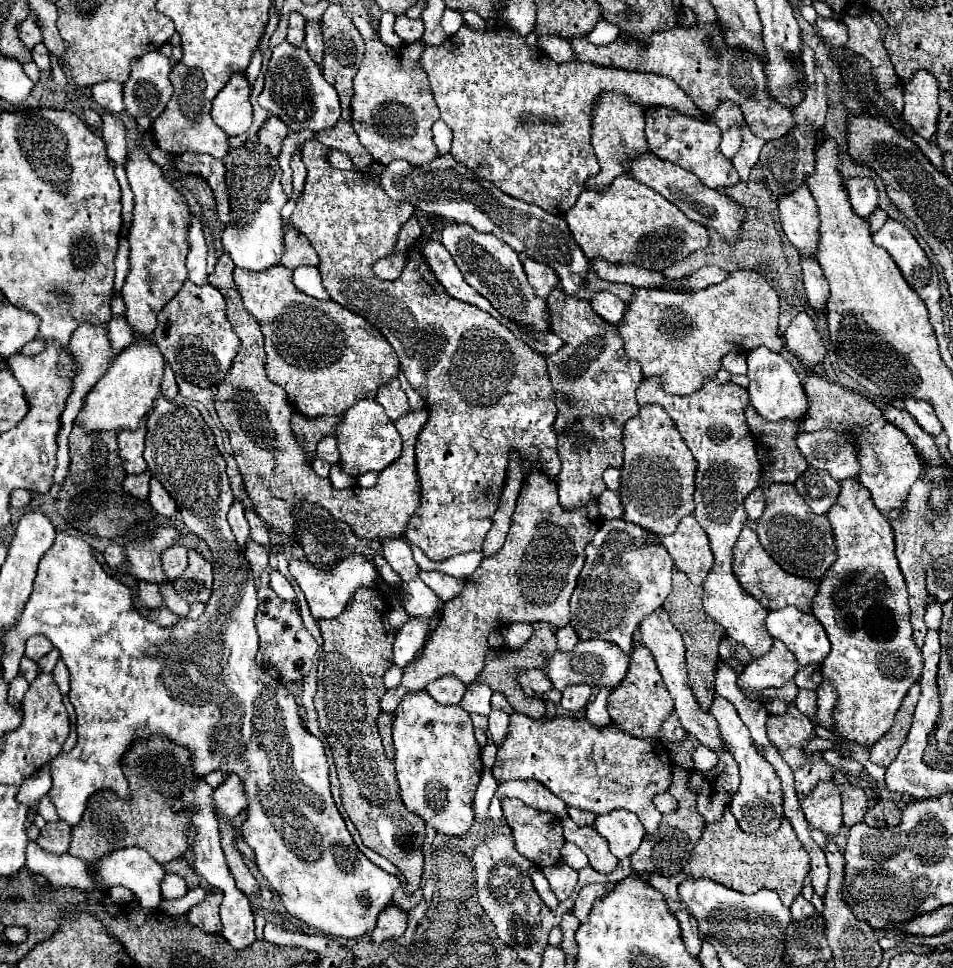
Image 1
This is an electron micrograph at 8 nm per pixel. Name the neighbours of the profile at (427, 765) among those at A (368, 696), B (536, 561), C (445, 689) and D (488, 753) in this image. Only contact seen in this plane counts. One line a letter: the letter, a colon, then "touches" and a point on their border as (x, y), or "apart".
A: touches (400, 796)
B: touches (407, 694)
C: touches (438, 701)
D: touches (481, 759)

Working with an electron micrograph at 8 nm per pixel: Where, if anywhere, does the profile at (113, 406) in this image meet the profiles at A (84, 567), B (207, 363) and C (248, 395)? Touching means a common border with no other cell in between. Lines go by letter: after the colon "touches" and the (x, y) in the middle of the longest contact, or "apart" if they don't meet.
A: touches (153, 404)
B: touches (159, 349)
C: apart

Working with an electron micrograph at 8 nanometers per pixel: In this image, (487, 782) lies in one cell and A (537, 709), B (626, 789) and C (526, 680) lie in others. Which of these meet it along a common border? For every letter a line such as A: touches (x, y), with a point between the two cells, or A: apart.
A: apart
B: touches (494, 777)
C: apart

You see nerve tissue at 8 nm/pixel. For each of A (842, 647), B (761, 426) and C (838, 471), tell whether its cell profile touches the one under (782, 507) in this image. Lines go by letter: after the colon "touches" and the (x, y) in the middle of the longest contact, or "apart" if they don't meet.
A: touches (834, 546)
B: touches (777, 481)
C: apart

